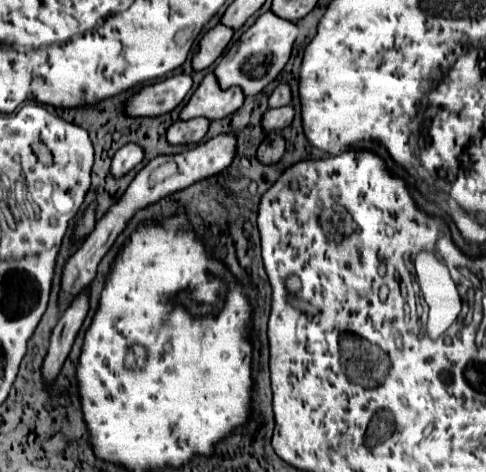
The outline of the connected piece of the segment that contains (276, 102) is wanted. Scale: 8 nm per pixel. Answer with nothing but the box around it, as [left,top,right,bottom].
[270,84,292,108]

